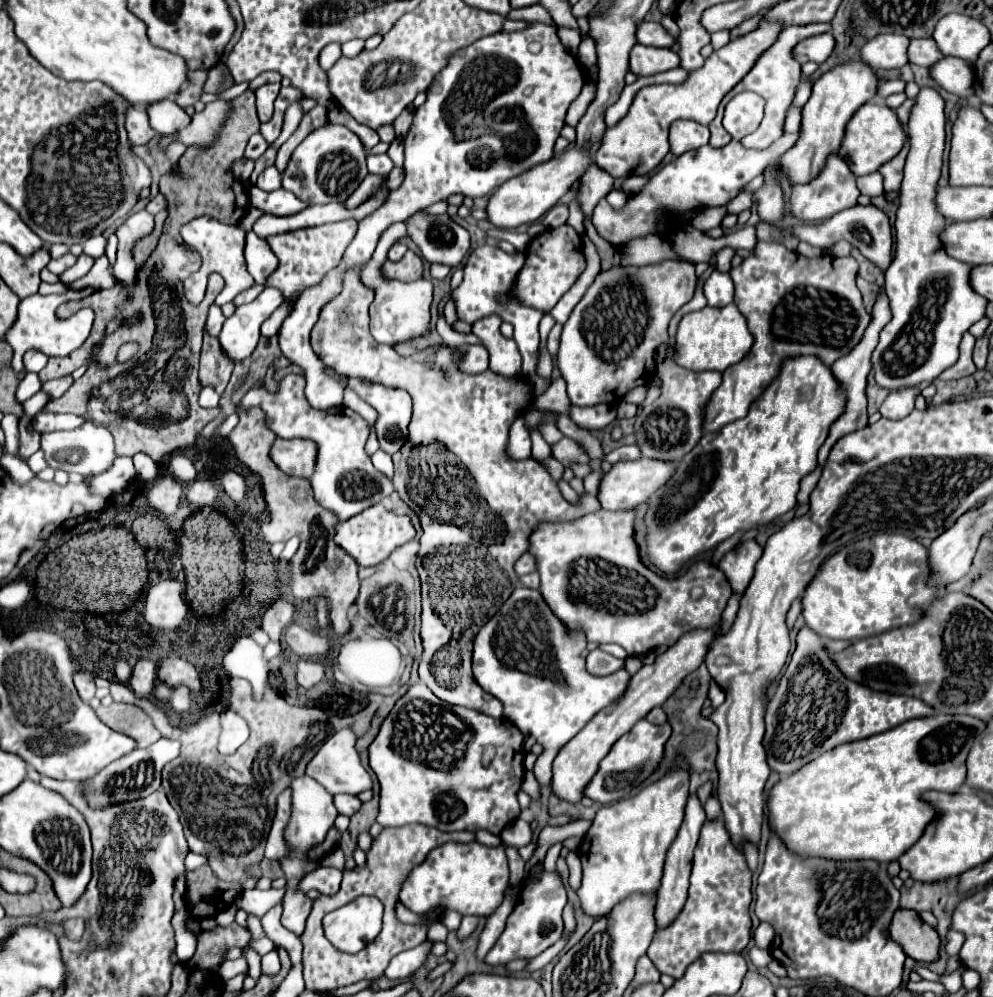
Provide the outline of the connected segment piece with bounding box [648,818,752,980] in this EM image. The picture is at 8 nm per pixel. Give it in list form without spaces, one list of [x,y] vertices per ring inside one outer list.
[[[718,818],[714,822],[706,822],[700,832],[700,840],[698,840],[698,846],[694,852],[686,906],[666,930],[660,930],[654,936],[652,944],[648,948],[648,958],[654,962],[654,966],[662,974],[670,974],[678,980],[684,976],[686,968],[706,952],[740,952],[750,942],[750,928],[752,928],[752,922],[748,916],[748,908],[752,902],[752,894],[750,894],[752,880],[750,878],[752,878],[752,872],[746,866],[746,858],[744,858],[744,854],[740,854],[738,850],[732,848],[732,842],[728,840],[728,832],[724,832],[722,818]]]

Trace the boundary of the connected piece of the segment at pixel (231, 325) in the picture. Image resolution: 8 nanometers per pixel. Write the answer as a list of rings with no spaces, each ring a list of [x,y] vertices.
[[[264,288],[264,292],[250,304],[242,304],[224,322],[220,332],[220,344],[224,352],[234,360],[244,360],[256,348],[260,338],[262,322],[282,304],[280,292],[276,288]]]

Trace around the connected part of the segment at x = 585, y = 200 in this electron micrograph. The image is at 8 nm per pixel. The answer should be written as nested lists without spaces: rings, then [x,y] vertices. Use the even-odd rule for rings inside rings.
[[[592,162],[586,168],[586,172],[580,178],[580,196],[578,196],[584,216],[592,214],[598,200],[604,198],[612,190],[612,186],[614,186],[614,178],[608,172],[604,172],[600,166]]]

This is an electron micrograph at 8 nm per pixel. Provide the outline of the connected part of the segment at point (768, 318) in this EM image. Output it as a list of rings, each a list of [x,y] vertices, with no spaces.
[[[758,242],[758,248],[754,248],[754,252],[748,258],[744,258],[740,266],[730,270],[736,288],[734,304],[746,316],[750,332],[754,334],[754,344],[744,360],[724,370],[722,384],[714,390],[712,398],[704,408],[704,420],[702,420],[704,432],[718,432],[724,424],[744,418],[748,414],[752,400],[756,400],[764,392],[764,388],[776,378],[784,358],[796,354],[814,354],[820,356],[824,364],[830,366],[860,342],[870,322],[870,314],[864,310],[862,296],[856,286],[856,272],[858,272],[858,262],[852,256],[806,258],[798,252],[786,250],[782,244],[768,244],[768,242]]]

